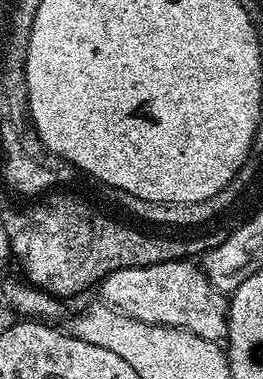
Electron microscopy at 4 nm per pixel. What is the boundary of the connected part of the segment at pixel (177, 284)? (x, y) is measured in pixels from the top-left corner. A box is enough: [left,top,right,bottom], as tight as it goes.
[101,258,230,341]

